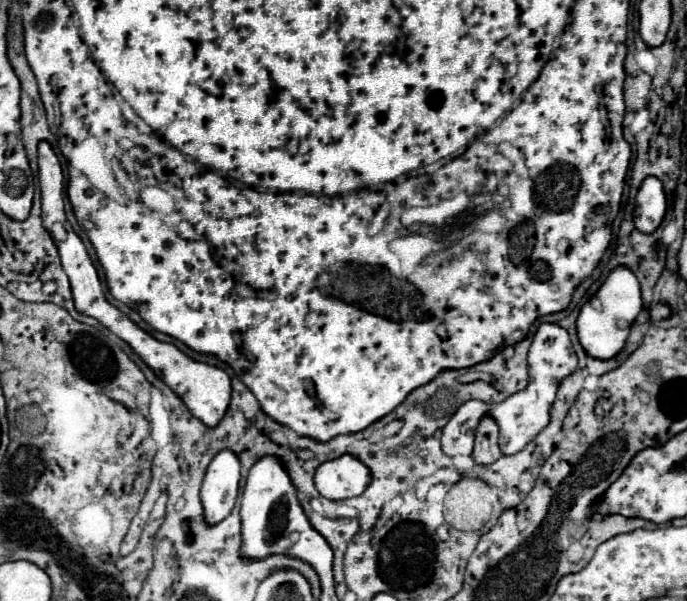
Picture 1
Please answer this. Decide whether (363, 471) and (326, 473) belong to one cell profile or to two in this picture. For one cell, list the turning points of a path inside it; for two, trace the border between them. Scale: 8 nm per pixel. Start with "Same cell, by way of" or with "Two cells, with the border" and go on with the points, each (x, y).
Same cell, by way of (340, 468)

